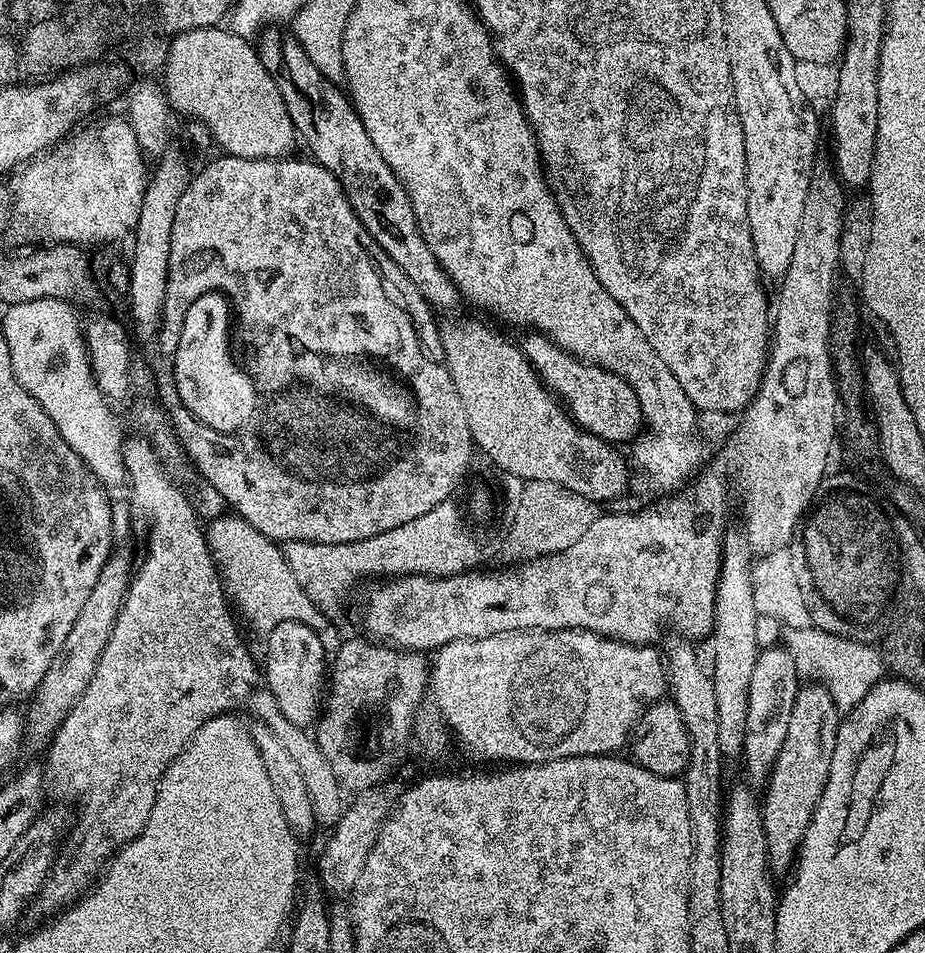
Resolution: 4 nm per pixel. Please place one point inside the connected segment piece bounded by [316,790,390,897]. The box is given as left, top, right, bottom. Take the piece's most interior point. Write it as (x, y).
(341, 861)

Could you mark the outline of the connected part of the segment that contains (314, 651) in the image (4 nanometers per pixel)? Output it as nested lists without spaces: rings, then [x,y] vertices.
[[[293,620],[279,623],[266,639],[265,680],[278,701],[282,714],[299,728],[311,727],[322,710],[326,684],[326,661],[328,653],[316,634],[317,629]]]

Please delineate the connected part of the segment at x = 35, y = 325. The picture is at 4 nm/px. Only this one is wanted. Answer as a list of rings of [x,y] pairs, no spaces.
[[[31,300],[13,304],[4,316],[2,335],[10,346],[10,362],[20,385],[31,394],[46,410],[50,422],[58,426],[58,434],[76,451],[100,479],[100,483],[110,490],[123,489],[127,485],[125,470],[123,432],[119,420],[112,416],[104,396],[96,389],[96,379],[92,376],[92,366],[88,362],[88,349],[82,335],[82,324],[76,321],[76,312],[66,300]]]

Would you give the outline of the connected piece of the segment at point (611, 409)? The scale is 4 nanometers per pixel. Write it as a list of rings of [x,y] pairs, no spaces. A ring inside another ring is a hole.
[[[528,334],[522,341],[522,349],[545,388],[567,408],[568,415],[579,428],[616,446],[620,446],[623,440],[631,442],[640,435],[644,424],[640,403],[634,390],[617,372],[588,364],[559,348],[550,338],[539,334]]]

